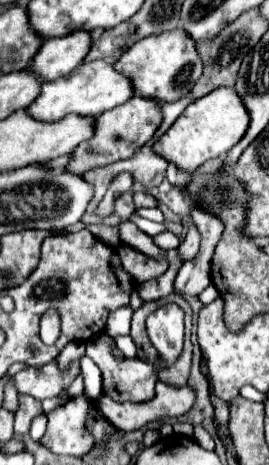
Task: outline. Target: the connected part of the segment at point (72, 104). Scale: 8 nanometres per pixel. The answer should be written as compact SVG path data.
M94 60L88 64L80 64L74 72L62 76L56 82L44 82L42 92L26 110L34 120L40 122L58 122L68 114L98 118L102 112L124 104L128 98L132 98L132 94L132 86L122 74L118 74L104 60Z

